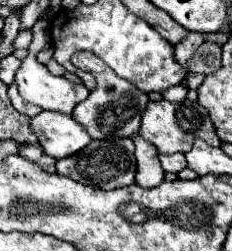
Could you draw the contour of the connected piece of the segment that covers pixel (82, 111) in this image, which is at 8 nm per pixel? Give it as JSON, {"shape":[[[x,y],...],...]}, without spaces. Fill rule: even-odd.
{"shape":[[[83,51],[83,53],[75,53],[73,55],[73,63],[81,70],[85,70],[91,75],[95,75],[97,79],[97,87],[89,93],[89,97],[85,101],[81,101],[75,111],[73,111],[73,119],[79,121],[83,127],[87,127],[89,135],[93,139],[111,139],[111,137],[131,137],[133,133],[139,131],[141,125],[141,115],[149,103],[147,95],[139,89],[135,89],[131,83],[127,83],[125,79],[117,77],[97,55]]]}

